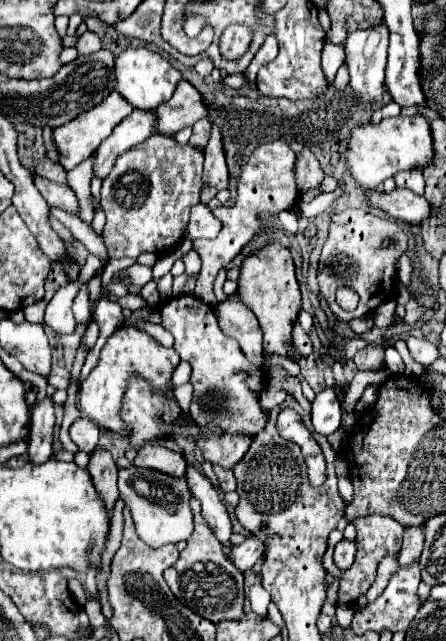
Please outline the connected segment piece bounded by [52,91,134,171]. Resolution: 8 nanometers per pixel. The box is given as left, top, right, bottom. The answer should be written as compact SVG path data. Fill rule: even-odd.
M112 91L112 95L108 95L108 99L104 99L104 103L96 105L92 111L86 111L84 115L78 115L76 119L72 119L66 125L60 125L52 131L52 143L56 145L58 151L58 163L70 171L74 169L78 163L82 163L84 159L92 157L92 153L98 149L98 145L112 133L112 129L126 117L132 113L132 105L124 103L124 99L120 99L120 95L116 95L116 91Z

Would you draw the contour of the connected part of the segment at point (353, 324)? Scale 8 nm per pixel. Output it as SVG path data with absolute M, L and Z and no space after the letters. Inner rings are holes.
M364 317L364 319L352 319L352 321L348 321L348 325L350 325L350 329L352 329L354 333L358 333L358 335L362 335L362 333L366 333L366 331L370 331L370 329L374 327L372 317Z

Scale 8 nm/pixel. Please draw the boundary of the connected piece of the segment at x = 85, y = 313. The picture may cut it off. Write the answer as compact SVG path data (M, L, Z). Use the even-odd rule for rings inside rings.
M88 282L81 285L79 293L76 296L72 306L75 320L78 323L87 323L91 317L87 285Z

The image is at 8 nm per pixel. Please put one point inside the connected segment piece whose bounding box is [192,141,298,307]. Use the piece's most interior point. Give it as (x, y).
(267, 185)

